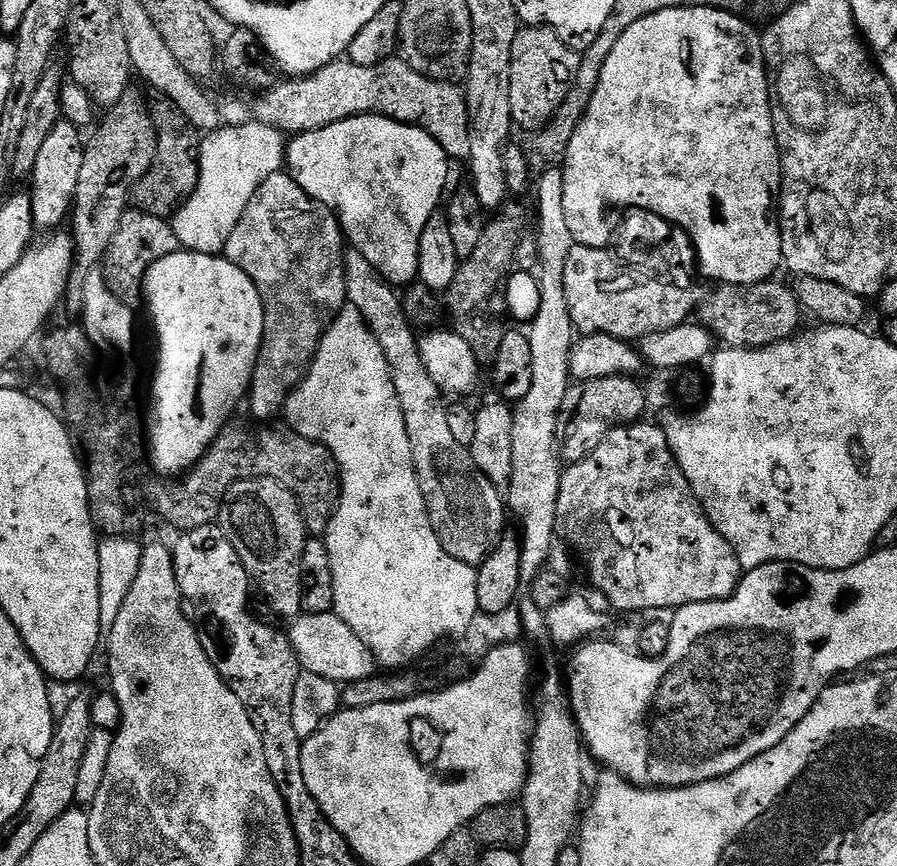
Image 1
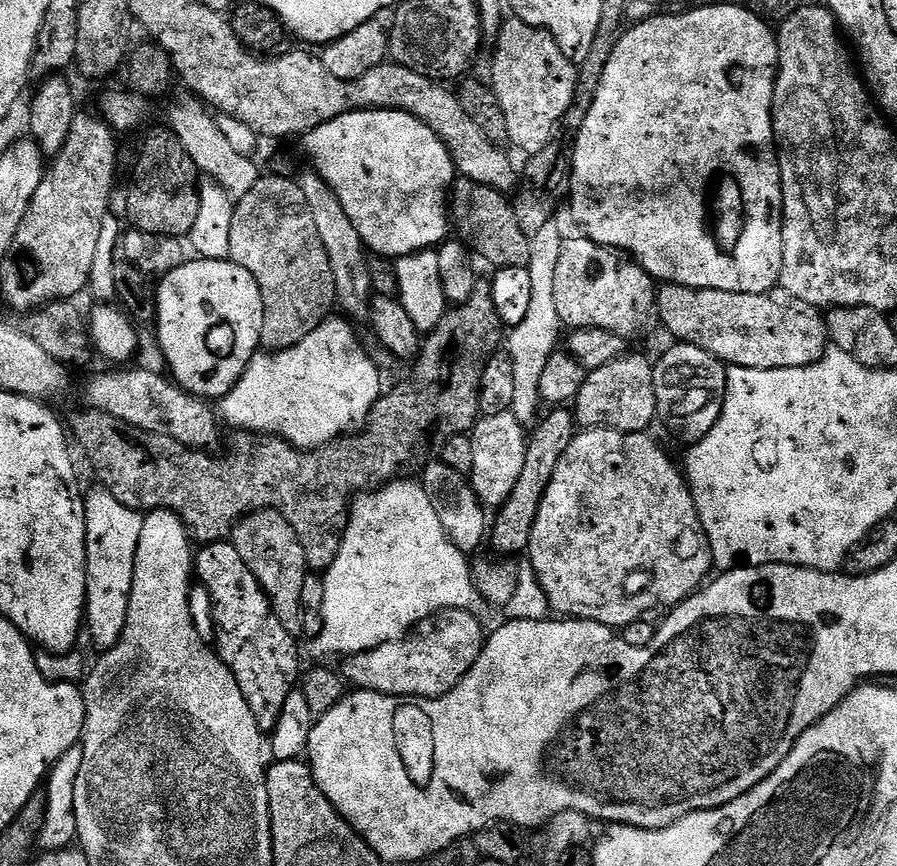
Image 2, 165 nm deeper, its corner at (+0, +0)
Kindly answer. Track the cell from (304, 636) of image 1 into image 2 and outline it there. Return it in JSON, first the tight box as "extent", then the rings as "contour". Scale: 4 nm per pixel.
{"extent":[342,608,486,700],"contour":[[[443,608],[433,616],[427,616],[416,625],[407,636],[391,640],[382,646],[374,646],[365,652],[343,657],[342,675],[349,685],[366,692],[377,692],[386,698],[415,698],[417,700],[438,700],[455,692],[463,684],[465,676],[471,673],[474,662],[480,660],[480,653],[486,648],[486,631],[475,616],[475,611],[467,608]]]}

